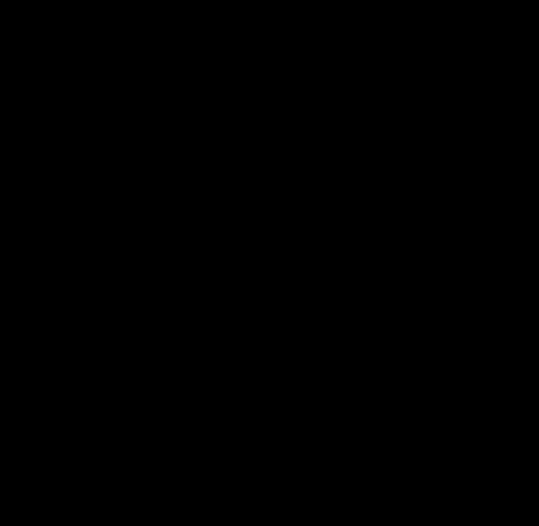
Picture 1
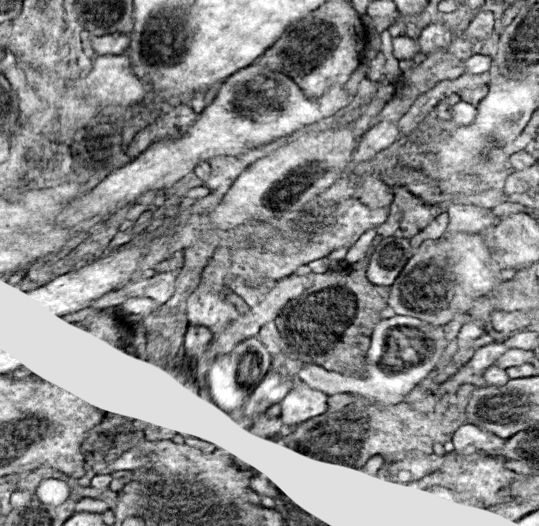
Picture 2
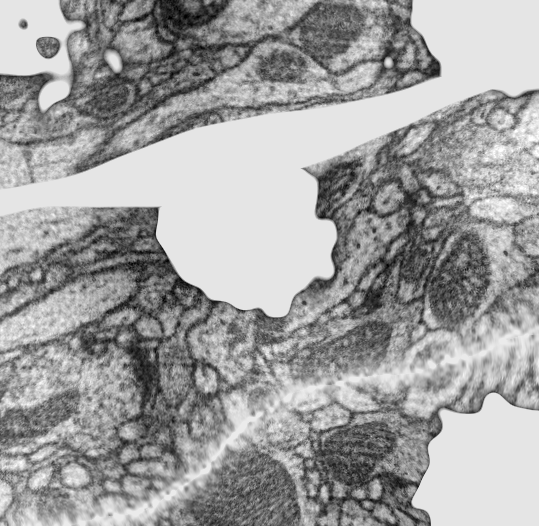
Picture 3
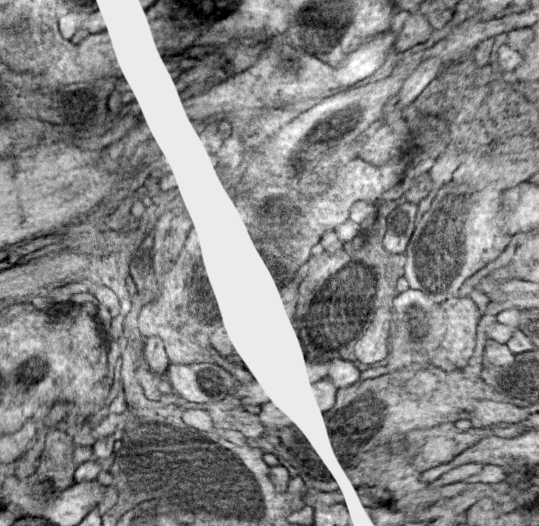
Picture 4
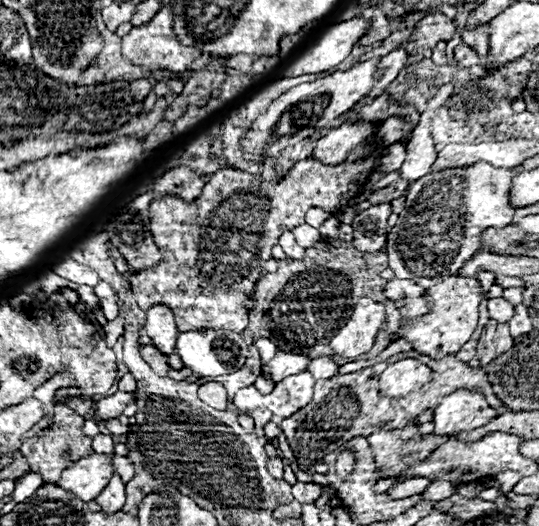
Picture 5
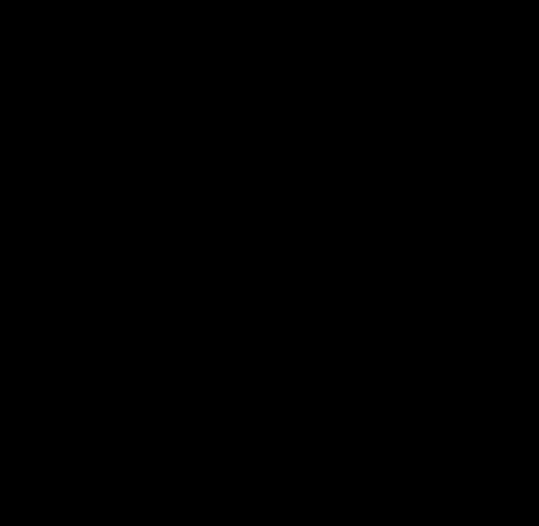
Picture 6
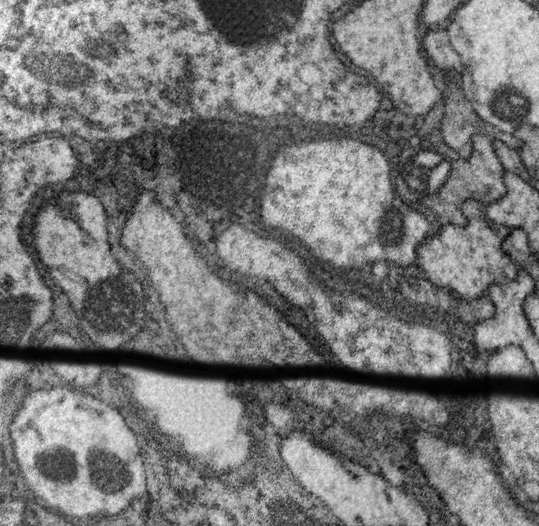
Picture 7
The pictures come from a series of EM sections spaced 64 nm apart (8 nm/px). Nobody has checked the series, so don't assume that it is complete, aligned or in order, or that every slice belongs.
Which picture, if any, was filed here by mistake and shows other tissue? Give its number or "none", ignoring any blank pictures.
7

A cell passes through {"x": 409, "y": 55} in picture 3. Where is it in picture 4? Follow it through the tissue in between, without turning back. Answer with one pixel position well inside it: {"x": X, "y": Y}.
{"x": 413, "y": 34}

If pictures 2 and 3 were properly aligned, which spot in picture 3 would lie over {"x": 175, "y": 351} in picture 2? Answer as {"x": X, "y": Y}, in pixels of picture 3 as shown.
{"x": 187, "y": 389}

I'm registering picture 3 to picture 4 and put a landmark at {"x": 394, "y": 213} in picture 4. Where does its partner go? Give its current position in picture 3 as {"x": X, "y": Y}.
{"x": 408, "y": 258}

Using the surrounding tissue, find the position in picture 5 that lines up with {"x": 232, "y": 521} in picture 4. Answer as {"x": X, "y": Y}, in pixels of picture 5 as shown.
{"x": 242, "y": 512}

